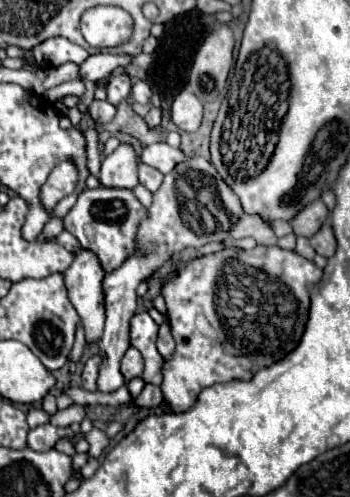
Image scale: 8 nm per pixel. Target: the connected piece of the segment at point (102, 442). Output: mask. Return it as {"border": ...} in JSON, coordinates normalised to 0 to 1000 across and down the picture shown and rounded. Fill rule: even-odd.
{"border":[[[266,861],[254,873],[226,873],[226,877],[214,877],[203,889],[214,893],[214,889],[231,885],[231,881],[243,881],[243,885],[260,893],[254,918],[289,918],[294,905],[311,897],[311,877],[306,877],[294,865],[283,865],[283,861]]]}

